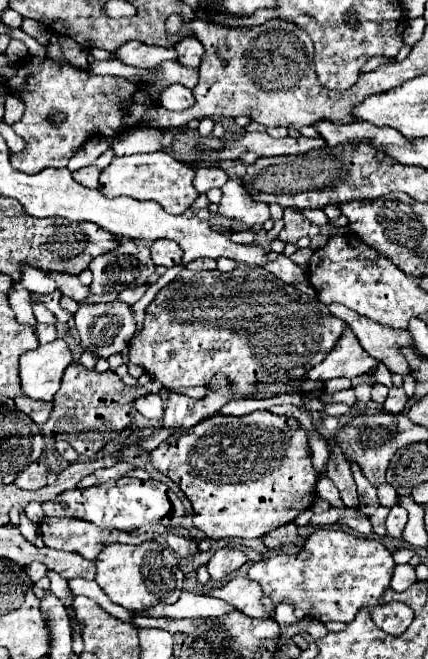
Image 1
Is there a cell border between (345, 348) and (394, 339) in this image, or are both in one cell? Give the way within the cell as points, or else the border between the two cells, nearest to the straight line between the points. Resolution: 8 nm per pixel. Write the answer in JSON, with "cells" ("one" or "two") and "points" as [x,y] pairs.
{"cells":"two","points":[[347,326],[351,327],[353,329],[353,332],[358,336],[361,346],[371,356],[374,356],[377,360],[380,360],[380,363]]}

